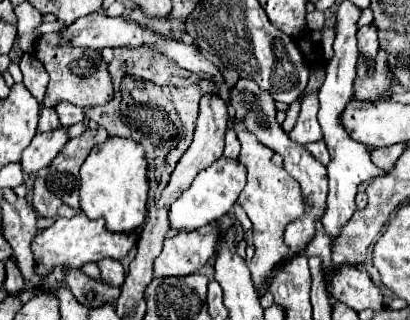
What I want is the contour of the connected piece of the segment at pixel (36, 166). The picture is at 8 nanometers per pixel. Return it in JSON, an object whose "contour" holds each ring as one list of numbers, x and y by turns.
{"contour":[[66,127,48,131,48,133,38,133,32,139,32,143,22,151,22,159,20,159,22,171,28,175,34,175,40,169,44,169,60,153,60,147,64,147,66,141,68,141]]}

